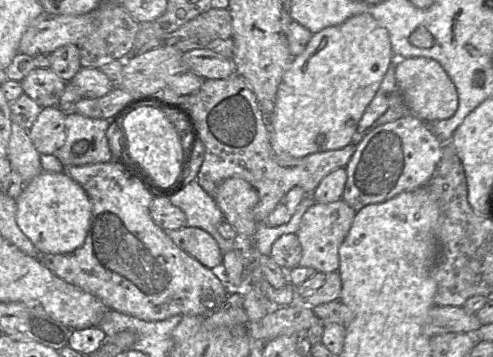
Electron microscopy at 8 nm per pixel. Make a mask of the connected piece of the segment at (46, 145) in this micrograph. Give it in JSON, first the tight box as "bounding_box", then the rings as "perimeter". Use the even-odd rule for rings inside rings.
{"bounding_box":[29,106,67,154],"perimeter":[[[57,106],[41,109],[29,129],[29,137],[40,154],[55,154],[64,145],[67,137],[65,115]]]}

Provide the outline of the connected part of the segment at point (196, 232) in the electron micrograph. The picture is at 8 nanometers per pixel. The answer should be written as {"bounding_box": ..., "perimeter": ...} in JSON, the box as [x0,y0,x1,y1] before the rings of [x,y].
{"bounding_box":[167,226,223,269],"perimeter":[[[185,226],[180,229],[168,230],[167,234],[178,247],[204,266],[214,269],[222,265],[223,255],[218,243],[205,230]]]}

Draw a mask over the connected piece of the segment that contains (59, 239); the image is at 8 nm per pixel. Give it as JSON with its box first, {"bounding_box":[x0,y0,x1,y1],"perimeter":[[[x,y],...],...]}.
{"bounding_box":[16,171,91,254],"perimeter":[[[42,171],[24,185],[16,208],[18,227],[38,251],[67,254],[83,245],[90,225],[91,203],[85,190],[64,172]]]}

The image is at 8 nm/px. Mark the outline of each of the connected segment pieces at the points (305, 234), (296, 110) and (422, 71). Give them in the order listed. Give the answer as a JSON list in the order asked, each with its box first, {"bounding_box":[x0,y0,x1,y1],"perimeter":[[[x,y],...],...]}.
[{"bounding_box":[295,198,356,273],"perimeter":[[[342,198],[330,203],[314,202],[303,214],[298,230],[295,232],[302,248],[299,261],[302,267],[314,268],[317,272],[330,273],[338,270],[338,250],[347,236],[356,211]]]},{"bounding_box":[269,13,392,158],"perimeter":[[[367,13],[312,34],[305,50],[293,57],[277,89],[275,107],[269,120],[270,143],[274,152],[280,156],[301,158],[353,143],[358,123],[375,96],[392,57],[388,30]]]},{"bounding_box":[395,57,458,123],"perimeter":[[[427,57],[399,59],[395,77],[398,91],[412,116],[425,123],[432,123],[448,119],[456,113],[458,108],[457,89],[438,61]]]}]

